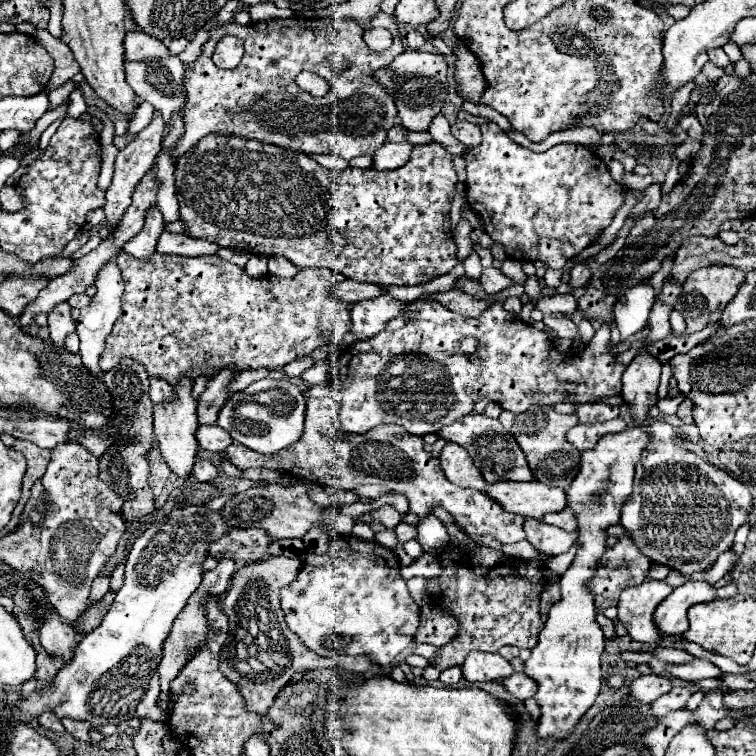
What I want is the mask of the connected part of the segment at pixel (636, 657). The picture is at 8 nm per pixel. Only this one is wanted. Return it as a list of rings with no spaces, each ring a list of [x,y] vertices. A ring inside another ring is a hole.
[[[625,652],[620,654],[621,659],[624,662],[633,661],[639,664],[647,664],[650,658],[653,658],[654,655],[650,652]]]

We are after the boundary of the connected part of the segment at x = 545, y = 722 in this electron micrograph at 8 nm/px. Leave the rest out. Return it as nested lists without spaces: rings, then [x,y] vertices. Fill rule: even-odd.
[[[628,426],[624,432],[606,434],[592,450],[582,452],[580,470],[568,488],[568,506],[578,520],[576,558],[570,568],[560,576],[560,600],[550,606],[548,620],[538,636],[538,644],[532,648],[526,660],[524,672],[538,682],[536,700],[542,706],[538,720],[540,738],[566,738],[572,734],[576,722],[594,704],[600,684],[600,656],[604,652],[604,632],[596,622],[596,606],[590,582],[596,574],[598,560],[606,552],[606,528],[620,524],[622,506],[632,496],[634,466],[640,460],[646,446],[652,442],[650,434],[640,426]]]

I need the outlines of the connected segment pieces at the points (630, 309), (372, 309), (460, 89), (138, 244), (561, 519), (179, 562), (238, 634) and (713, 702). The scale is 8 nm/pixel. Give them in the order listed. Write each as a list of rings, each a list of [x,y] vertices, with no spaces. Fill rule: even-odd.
[[[640,284],[640,288],[628,288],[628,296],[616,304],[614,320],[620,332],[620,342],[626,342],[632,334],[640,332],[648,324],[648,314],[654,306],[654,290],[650,284]]]
[[[390,294],[376,296],[372,300],[358,300],[350,304],[350,318],[352,318],[352,332],[358,340],[366,340],[376,336],[384,324],[402,314],[404,304],[394,300]]]
[[[456,38],[454,46],[452,46],[454,54],[456,54],[456,70],[454,70],[454,78],[456,78],[456,92],[476,104],[476,106],[482,106],[480,98],[482,98],[482,92],[486,88],[486,80],[484,80],[484,74],[482,74],[482,66],[478,62],[478,58],[468,50],[468,46],[464,44],[464,40]]]
[[[152,208],[152,212],[148,212],[148,220],[144,228],[132,240],[128,240],[122,250],[138,260],[148,260],[156,252],[156,244],[162,234],[162,228],[164,228],[164,220],[160,216],[160,210]]]
[[[564,508],[564,512],[556,512],[556,514],[548,514],[542,518],[548,524],[554,524],[566,532],[574,532],[576,530],[576,520],[572,520],[572,512],[568,512],[568,508]]]
[[[204,504],[186,506],[186,510],[172,510],[166,518],[150,524],[132,544],[124,584],[118,590],[108,614],[102,624],[88,632],[78,648],[72,664],[66,664],[54,678],[52,688],[38,688],[34,694],[20,702],[20,710],[28,716],[40,716],[42,712],[56,712],[60,718],[74,718],[88,722],[92,726],[102,724],[124,724],[130,718],[150,718],[154,722],[162,722],[166,712],[160,708],[160,674],[158,664],[162,658],[164,642],[172,630],[176,616],[184,610],[188,598],[202,584],[204,568],[202,562],[208,556],[208,548],[212,542],[220,540],[230,530],[222,512],[210,510]]]
[[[284,556],[250,562],[234,572],[230,590],[222,600],[222,608],[230,620],[230,630],[220,650],[220,672],[238,686],[240,694],[246,698],[248,710],[252,712],[262,714],[268,710],[276,692],[282,684],[292,680],[296,672],[336,666],[334,660],[308,650],[284,622],[284,614],[280,610],[280,590],[294,582],[300,568],[300,560]]]
[[[708,690],[702,704],[696,708],[696,722],[702,724],[706,730],[712,730],[718,720],[722,720],[728,712],[728,708],[722,702],[724,692],[720,690]]]

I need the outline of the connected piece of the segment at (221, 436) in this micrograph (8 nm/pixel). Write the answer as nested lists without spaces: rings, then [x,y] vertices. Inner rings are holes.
[[[216,424],[200,426],[198,432],[196,432],[196,440],[198,440],[200,448],[210,450],[210,452],[218,452],[218,454],[226,452],[226,448],[234,442],[230,438],[230,434],[224,428],[218,428]]]

